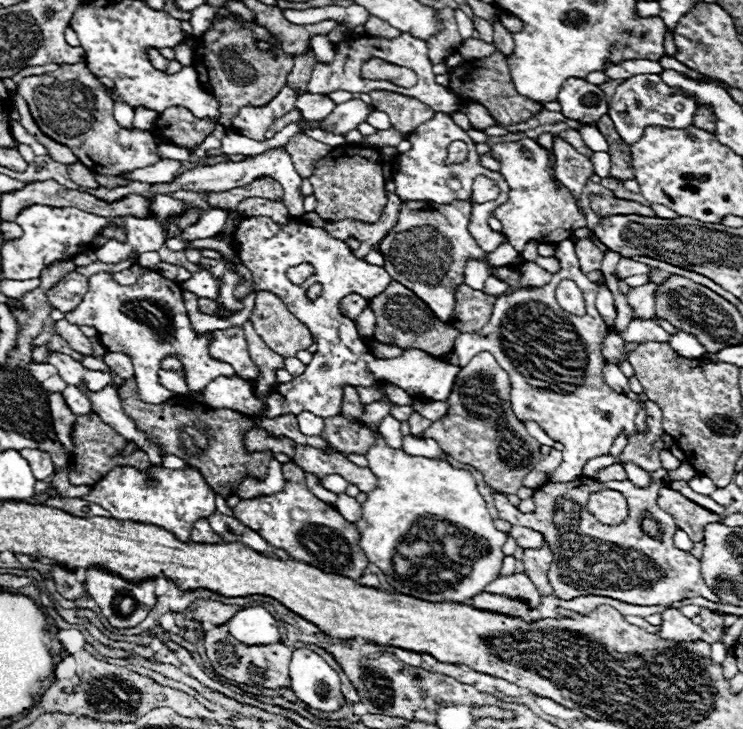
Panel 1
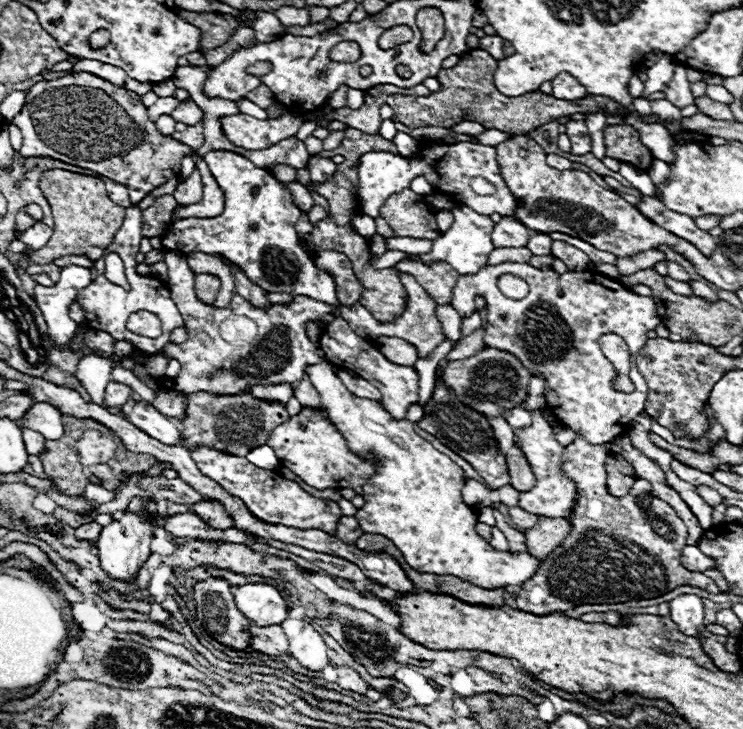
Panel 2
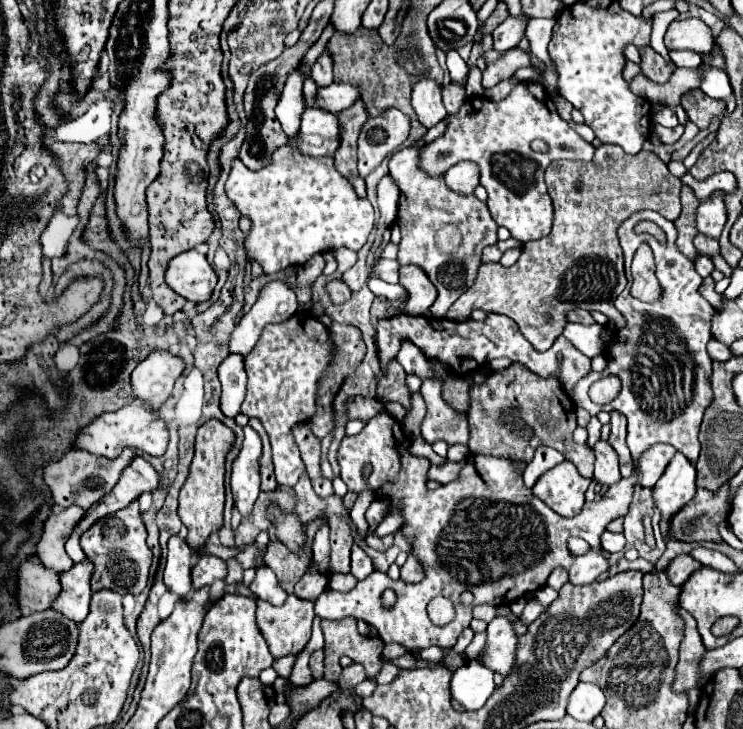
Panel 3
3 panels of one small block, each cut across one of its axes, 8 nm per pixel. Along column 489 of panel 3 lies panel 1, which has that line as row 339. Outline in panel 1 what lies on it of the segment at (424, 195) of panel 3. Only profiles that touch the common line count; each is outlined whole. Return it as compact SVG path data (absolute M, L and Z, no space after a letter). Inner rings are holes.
M242 326L214 330L212 340L208 344L208 354L214 360L230 364L242 378L254 380L260 374L260 368L250 358Z

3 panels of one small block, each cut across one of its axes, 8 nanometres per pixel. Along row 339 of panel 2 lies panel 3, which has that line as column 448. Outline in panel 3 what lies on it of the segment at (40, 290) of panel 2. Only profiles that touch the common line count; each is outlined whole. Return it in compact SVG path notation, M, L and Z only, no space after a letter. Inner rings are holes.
M456 50L446 52L446 64L448 64L448 72L450 72L452 82L464 86L466 76L468 76L468 66L466 66L466 62L460 58L460 54Z

